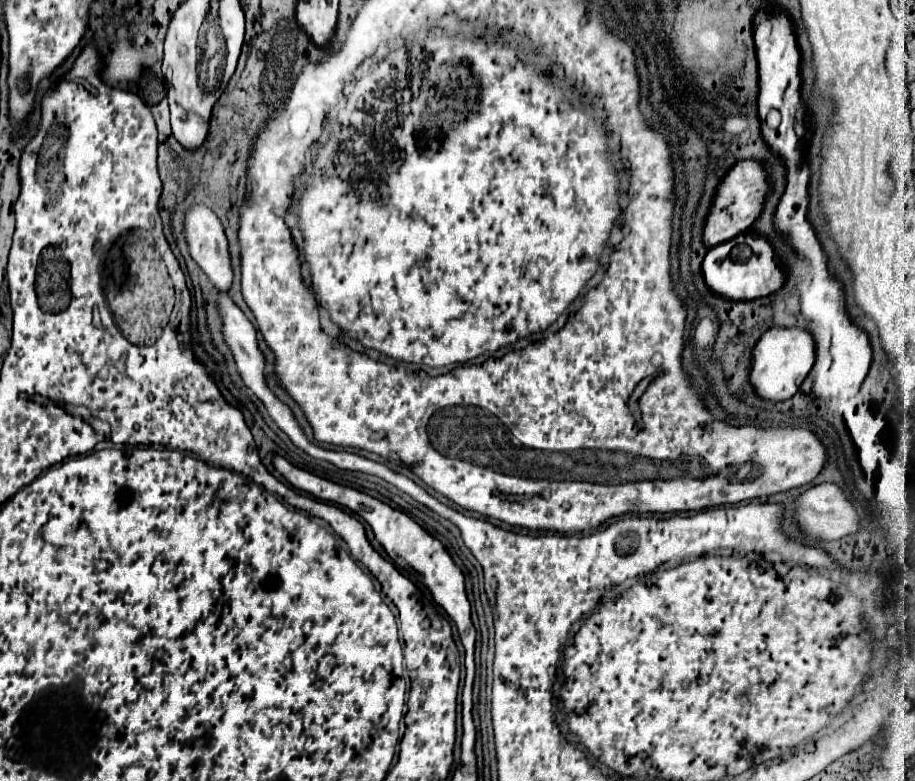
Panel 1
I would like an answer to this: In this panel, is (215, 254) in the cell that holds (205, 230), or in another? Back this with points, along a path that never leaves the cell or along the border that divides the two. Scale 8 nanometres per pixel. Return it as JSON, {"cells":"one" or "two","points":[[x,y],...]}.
{"cells":"one","points":[[211,243]]}

